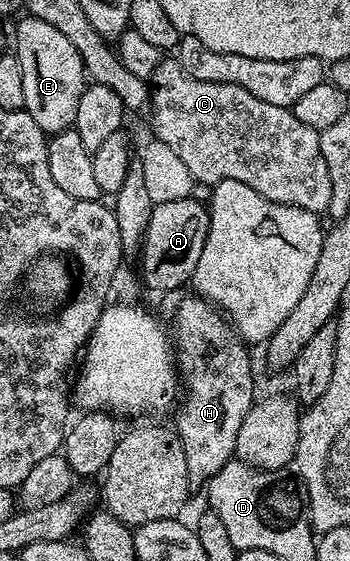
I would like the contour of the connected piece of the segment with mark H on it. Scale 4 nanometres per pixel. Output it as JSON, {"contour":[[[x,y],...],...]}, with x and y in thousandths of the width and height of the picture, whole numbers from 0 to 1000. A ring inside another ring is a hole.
{"contour":[[[543,524],[500,549],[500,592],[494,585],[494,626],[506,636],[506,663],[517,672],[520,701],[511,727],[511,750],[494,756],[497,768],[517,781],[517,795],[529,802],[529,831],[534,832],[537,865],[589,865],[591,857],[666,818],[677,791],[677,766],[689,766],[689,752],[700,752],[700,738],[711,738],[717,722],[734,711],[729,677],[717,672],[717,635],[709,615],[671,588],[669,578],[640,558],[629,556],[603,537],[583,528]]]}

